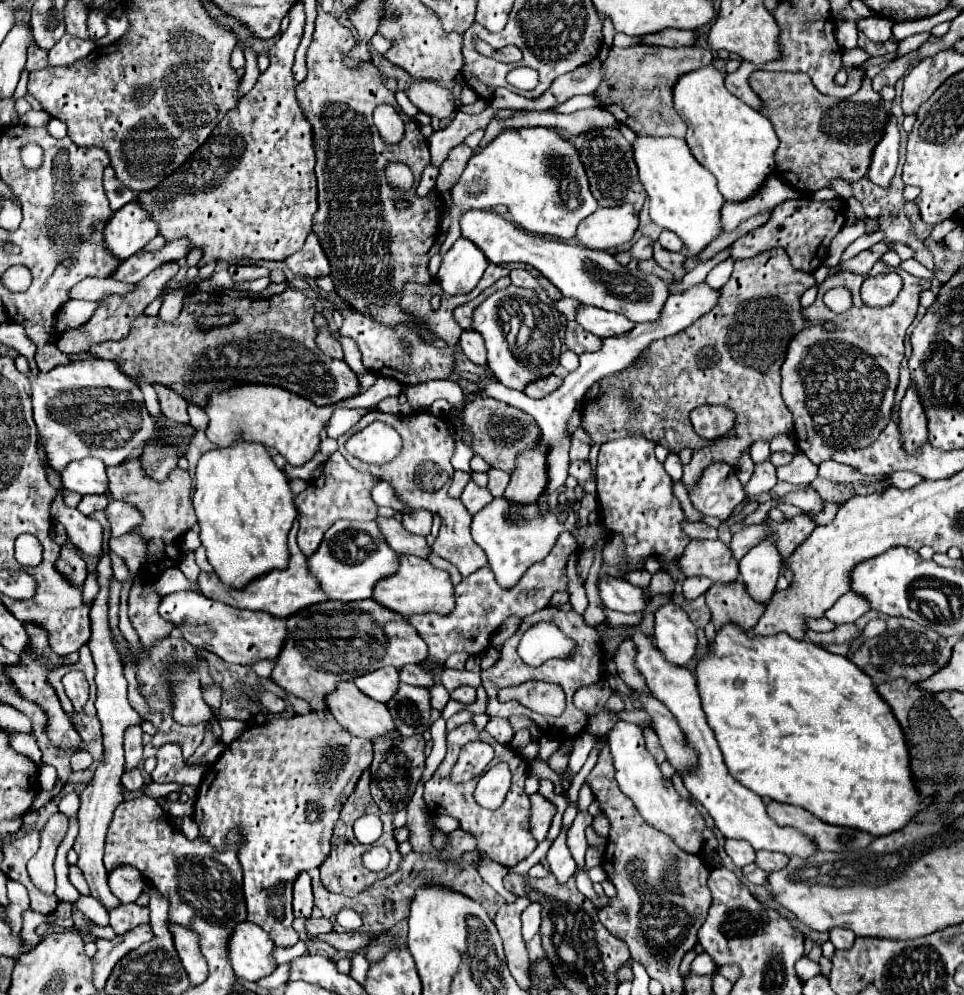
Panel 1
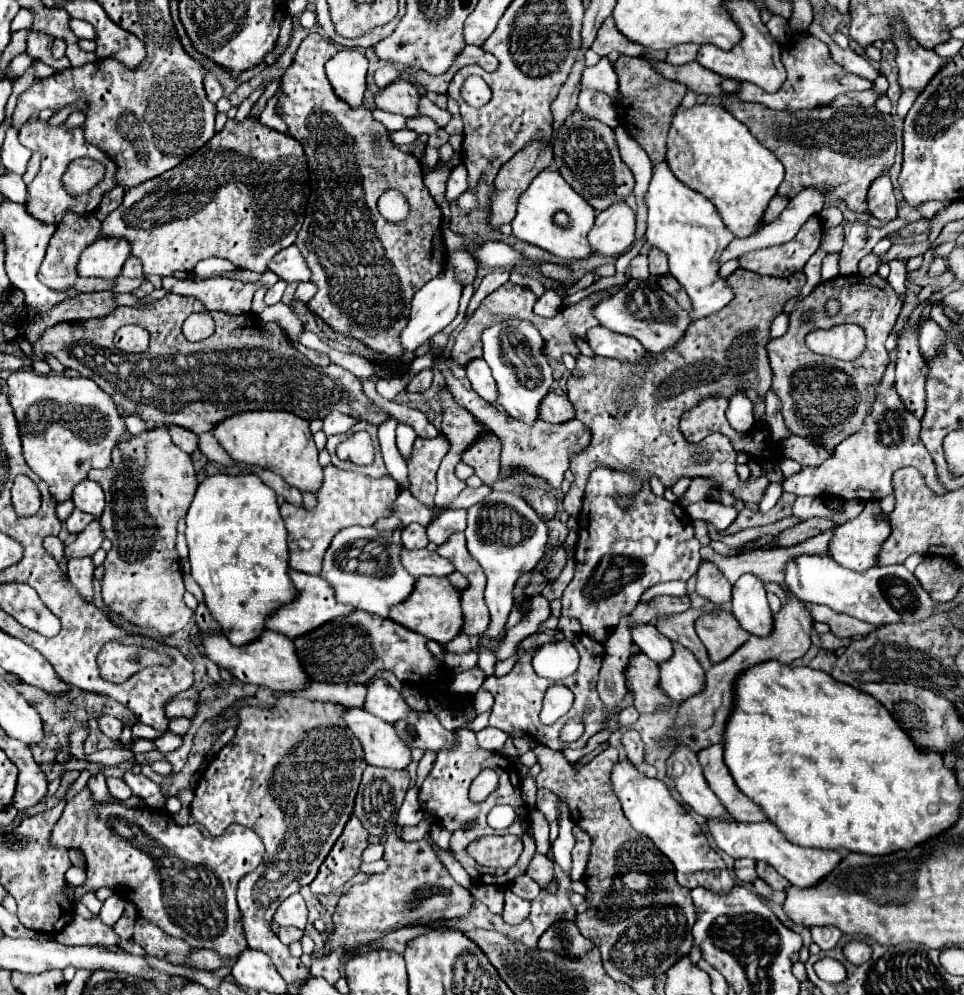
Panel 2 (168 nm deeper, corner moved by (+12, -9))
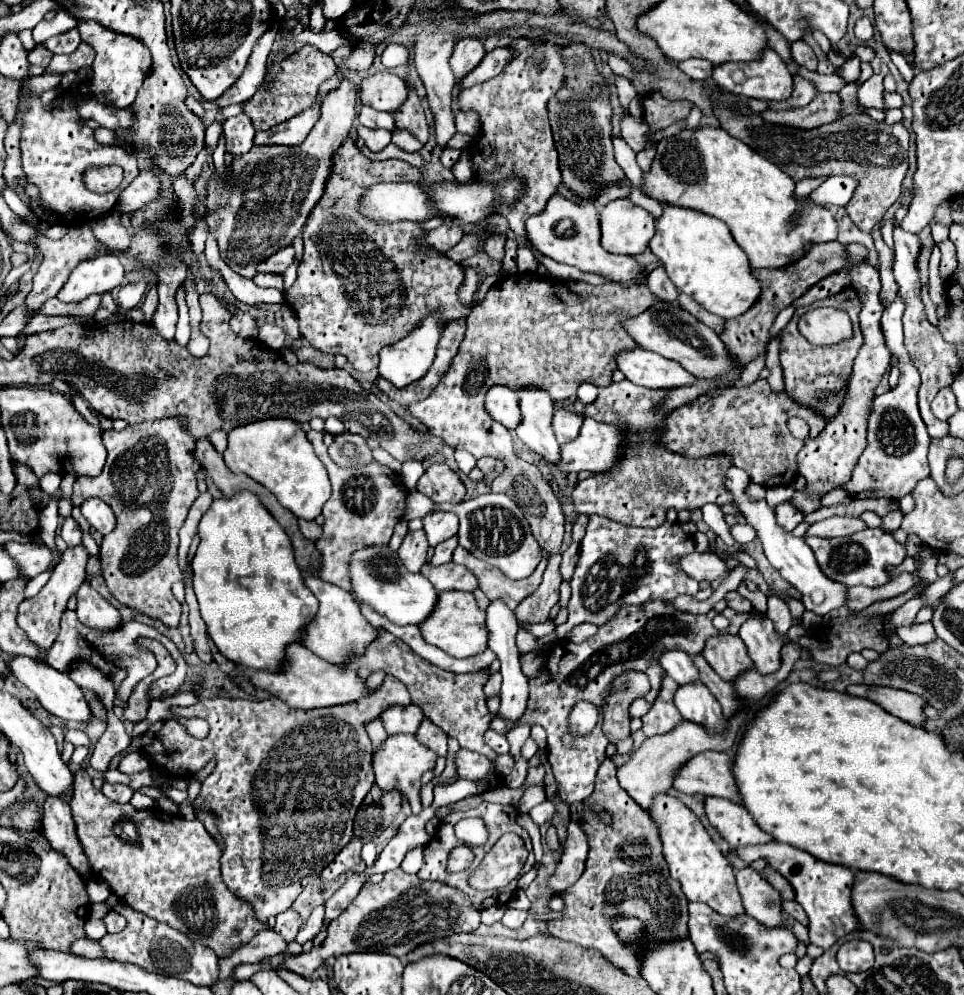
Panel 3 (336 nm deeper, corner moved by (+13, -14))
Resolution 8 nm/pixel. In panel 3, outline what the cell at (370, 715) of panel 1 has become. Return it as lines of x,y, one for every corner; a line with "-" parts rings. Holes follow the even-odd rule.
391,735
387,737
373,753
373,771
375,771
375,783
381,789
393,789
397,787
411,803
413,815
419,815
423,811
421,799
419,799
419,789
421,789
421,775
429,769
435,767
437,755
423,747
415,735

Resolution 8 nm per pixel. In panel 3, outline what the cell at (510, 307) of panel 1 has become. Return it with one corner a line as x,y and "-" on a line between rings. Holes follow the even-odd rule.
521,387
515,393
521,409
521,423
515,429
517,437
535,453
543,455
543,459
555,463
559,459
559,443
551,429
555,405
549,393
541,387

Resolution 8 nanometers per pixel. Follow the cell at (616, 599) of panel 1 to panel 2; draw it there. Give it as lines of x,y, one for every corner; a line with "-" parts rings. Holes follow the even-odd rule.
652,624
632,626
632,640
654,662
666,662
666,658
670,658
670,654
674,654
672,642
664,634
660,634
656,630
656,626
652,626

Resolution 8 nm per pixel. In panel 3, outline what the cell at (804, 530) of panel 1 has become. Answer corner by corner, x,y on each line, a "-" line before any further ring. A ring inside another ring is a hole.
831,517
819,523
813,523
805,537
841,537
841,535
851,535
855,531
865,529
867,525
859,517

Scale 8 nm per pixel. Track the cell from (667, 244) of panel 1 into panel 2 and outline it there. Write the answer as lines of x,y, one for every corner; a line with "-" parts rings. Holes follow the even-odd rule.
652,248
652,252
648,254
648,260
650,260
650,276
652,278
660,278
660,276
668,274
668,258
666,258
666,254

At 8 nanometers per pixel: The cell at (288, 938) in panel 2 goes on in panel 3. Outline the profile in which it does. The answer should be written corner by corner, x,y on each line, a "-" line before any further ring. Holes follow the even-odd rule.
263,929
259,931
249,943
239,947
233,955
221,959
221,979
231,977
233,967
239,963
257,963
267,955
277,955
287,949
287,941
273,929

